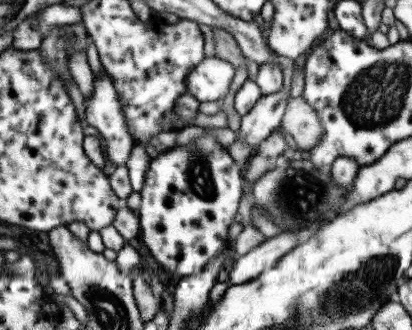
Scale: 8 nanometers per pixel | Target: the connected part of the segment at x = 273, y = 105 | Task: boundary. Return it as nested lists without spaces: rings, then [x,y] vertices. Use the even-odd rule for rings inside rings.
[[[278,90],[261,96],[250,110],[240,117],[240,126],[236,134],[237,140],[241,140],[252,153],[281,122],[289,93]]]

